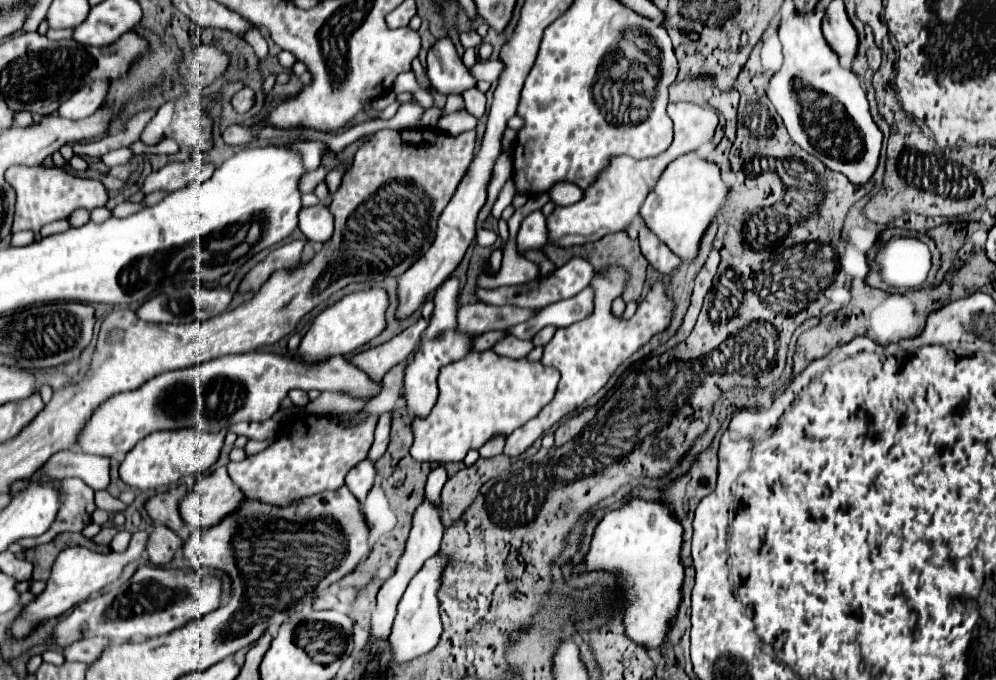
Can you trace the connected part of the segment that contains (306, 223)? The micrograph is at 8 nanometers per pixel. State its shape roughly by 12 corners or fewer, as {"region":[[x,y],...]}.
{"region":[[323,204],[301,208],[299,230],[323,244],[333,214]]}

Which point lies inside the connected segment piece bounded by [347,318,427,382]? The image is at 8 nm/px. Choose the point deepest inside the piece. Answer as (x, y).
(376, 361)

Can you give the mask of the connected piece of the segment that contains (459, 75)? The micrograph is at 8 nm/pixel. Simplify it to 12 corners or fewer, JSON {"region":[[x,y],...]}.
{"region":[[451,38],[427,52],[427,76],[441,94],[461,94],[475,78]]}

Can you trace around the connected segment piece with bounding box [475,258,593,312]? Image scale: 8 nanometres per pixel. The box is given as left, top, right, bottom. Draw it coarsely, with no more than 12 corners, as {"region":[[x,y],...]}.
{"region":[[571,258],[547,276],[495,290],[475,288],[483,304],[541,310],[579,294],[593,266]]}

